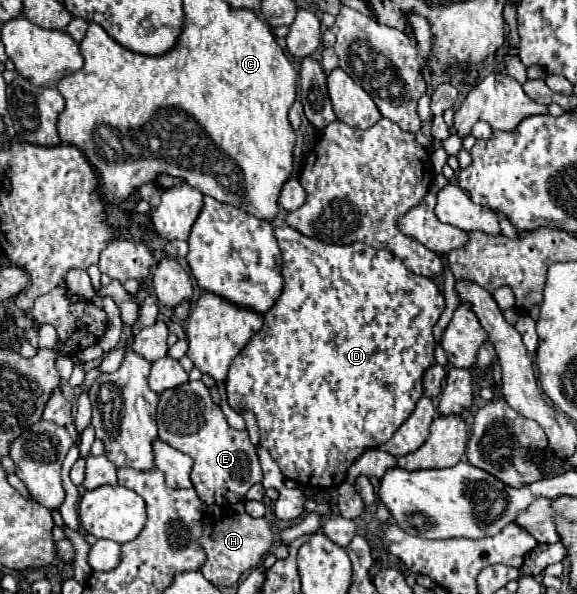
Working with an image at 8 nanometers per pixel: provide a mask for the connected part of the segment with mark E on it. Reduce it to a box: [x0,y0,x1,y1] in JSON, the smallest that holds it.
[158,382,262,504]

